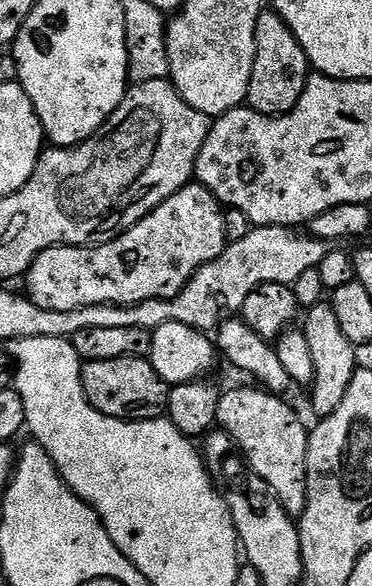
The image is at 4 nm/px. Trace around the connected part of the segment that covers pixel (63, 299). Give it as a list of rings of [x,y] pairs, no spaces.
[[[199,184],[182,187],[154,212],[134,224],[122,236],[101,246],[55,246],[46,248],[27,272],[26,296],[38,308],[50,312],[74,312],[87,306],[137,306],[146,300],[173,298],[210,260],[218,260],[228,245],[224,231],[225,207]]]

